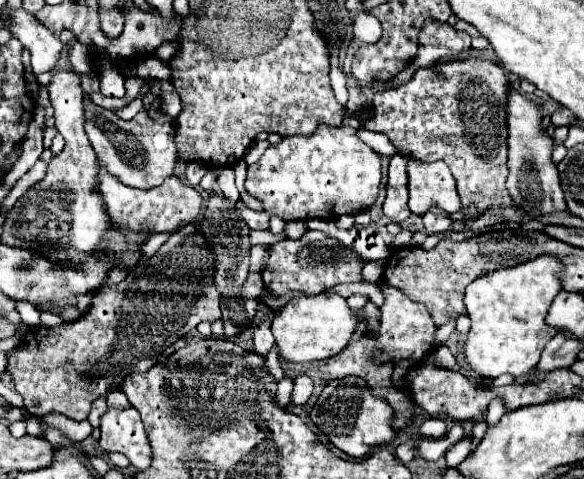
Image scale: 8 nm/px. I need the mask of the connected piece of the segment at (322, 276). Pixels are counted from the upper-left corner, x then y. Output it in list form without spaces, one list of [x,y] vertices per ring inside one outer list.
[[[308,230],[300,240],[276,242],[270,246],[268,266],[262,272],[264,286],[276,298],[282,298],[284,294],[292,290],[302,292],[302,294],[320,294],[338,284],[362,282],[362,268],[366,260],[356,254],[354,258],[348,258],[344,254],[346,252],[338,240],[334,240],[332,236],[326,236],[324,232],[316,232],[316,230]]]

